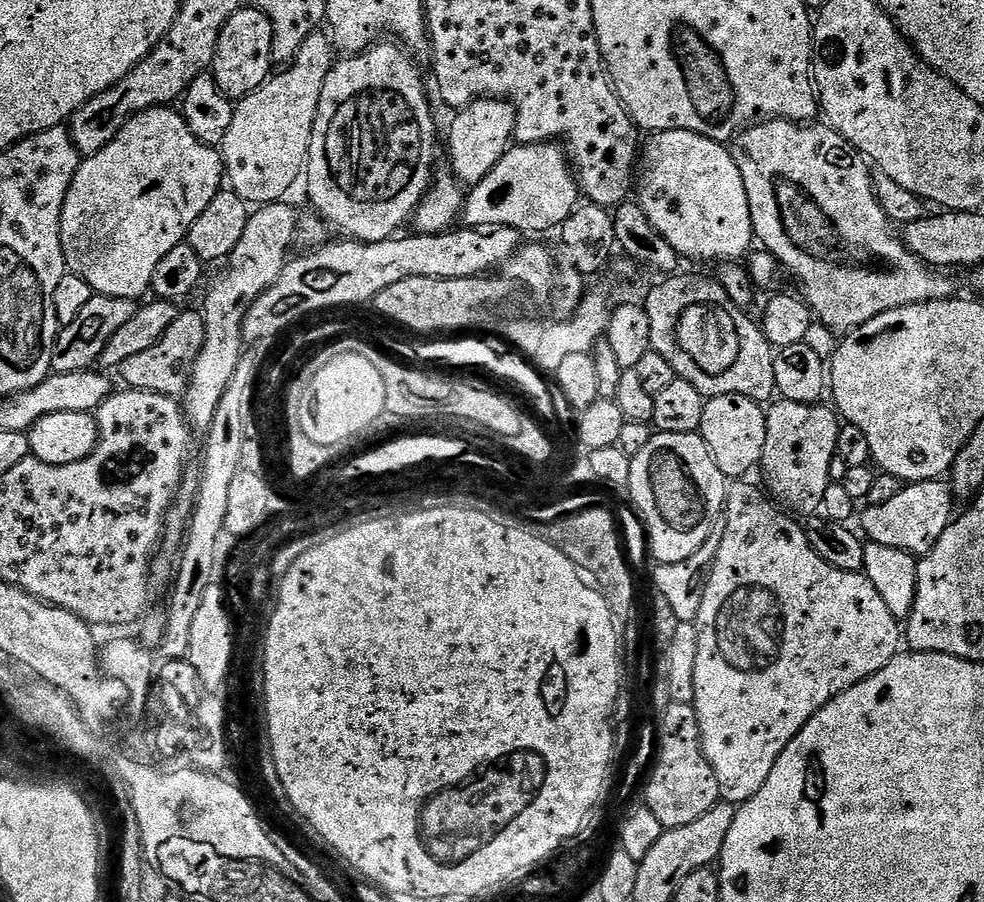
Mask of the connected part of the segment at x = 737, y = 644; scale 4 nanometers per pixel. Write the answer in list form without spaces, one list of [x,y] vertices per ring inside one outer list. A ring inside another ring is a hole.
[[[736,482],[729,487],[726,511],[722,517],[726,522],[722,546],[718,546],[718,554],[708,572],[702,606],[698,609],[698,618],[694,621],[698,634],[698,658],[694,661],[694,698],[691,702],[700,727],[700,745],[706,754],[706,762],[710,762],[714,770],[714,778],[718,778],[721,801],[737,806],[745,804],[747,800],[754,798],[754,794],[758,794],[758,790],[762,790],[782,750],[786,750],[788,743],[800,733],[806,722],[810,722],[810,718],[814,718],[818,710],[822,710],[822,706],[829,704],[838,694],[850,690],[850,686],[870,678],[870,674],[878,674],[878,670],[890,663],[902,648],[901,621],[896,620],[894,614],[890,614],[886,602],[882,602],[882,594],[874,590],[867,576],[863,572],[838,570],[830,566],[830,562],[818,558],[814,546],[810,546],[808,541],[805,525],[791,520],[796,518],[777,507],[763,491],[760,493],[754,485],[744,483],[748,482]]]

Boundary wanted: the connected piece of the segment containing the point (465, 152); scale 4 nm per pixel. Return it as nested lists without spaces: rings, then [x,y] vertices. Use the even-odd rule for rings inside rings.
[[[481,98],[459,109],[448,128],[448,160],[450,171],[461,185],[471,186],[482,182],[494,166],[504,157],[514,140],[516,107],[506,100]]]

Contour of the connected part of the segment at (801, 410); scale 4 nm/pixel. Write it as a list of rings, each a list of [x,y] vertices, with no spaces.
[[[781,399],[779,403],[773,403],[773,408],[767,409],[766,446],[759,463],[759,467],[764,468],[764,480],[769,488],[767,491],[793,513],[819,513],[828,485],[833,483],[830,462],[838,454],[836,443],[840,440],[841,421],[837,413],[831,407],[828,409],[824,402],[799,404]]]

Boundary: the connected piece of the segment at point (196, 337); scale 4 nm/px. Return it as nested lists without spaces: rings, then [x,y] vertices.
[[[181,311],[174,318],[174,322],[166,330],[166,334],[162,334],[162,338],[158,338],[158,342],[154,342],[154,346],[150,346],[150,350],[142,350],[142,354],[134,354],[134,358],[126,358],[126,362],[120,365],[118,375],[125,380],[127,387],[132,390],[141,392],[157,392],[163,396],[173,398],[183,397],[184,393],[190,387],[192,378],[192,367],[198,358],[198,354],[204,345],[204,317],[199,311],[184,312]]]

